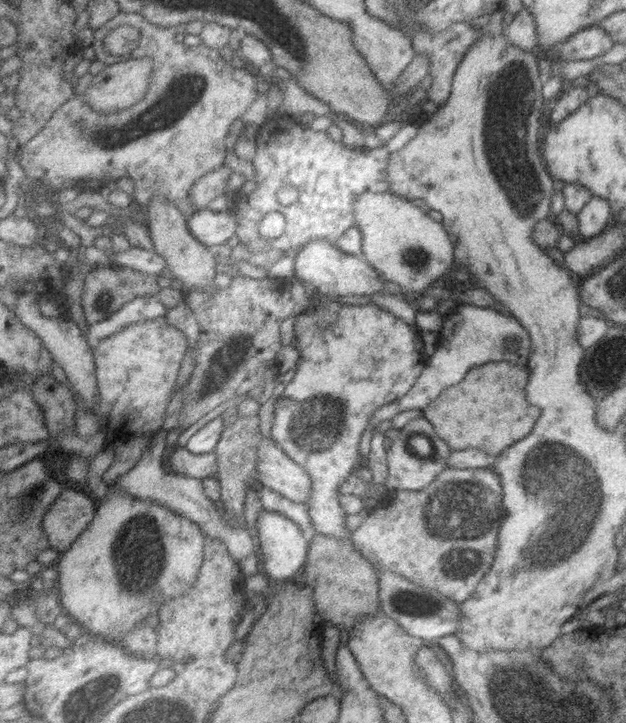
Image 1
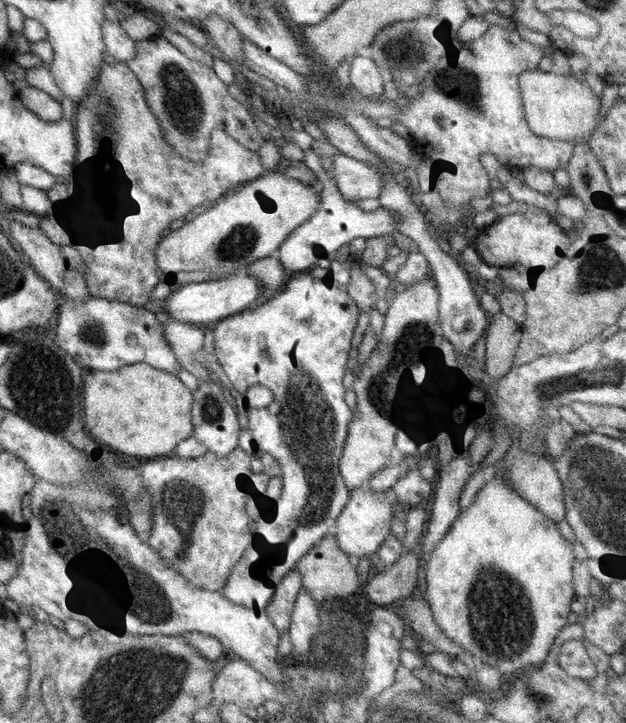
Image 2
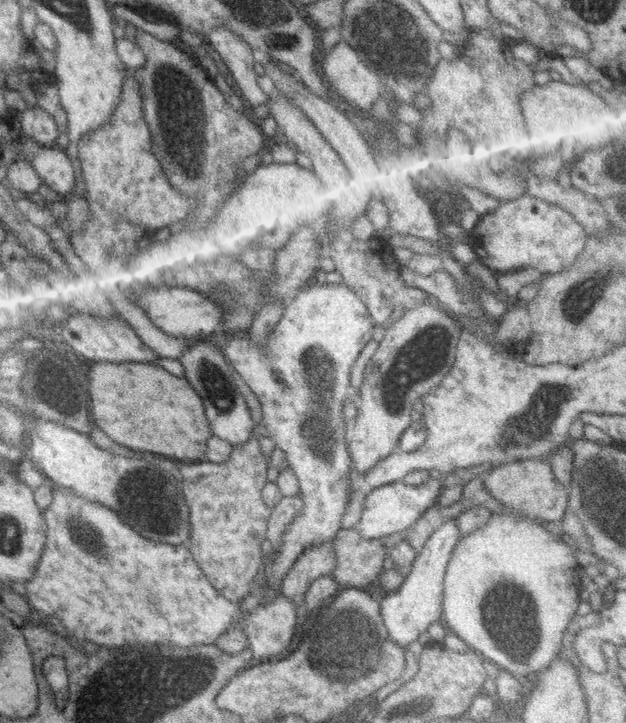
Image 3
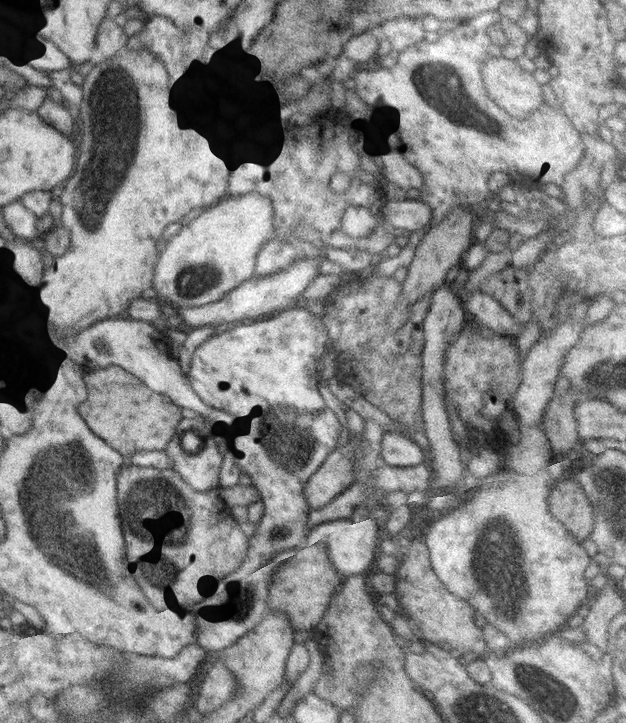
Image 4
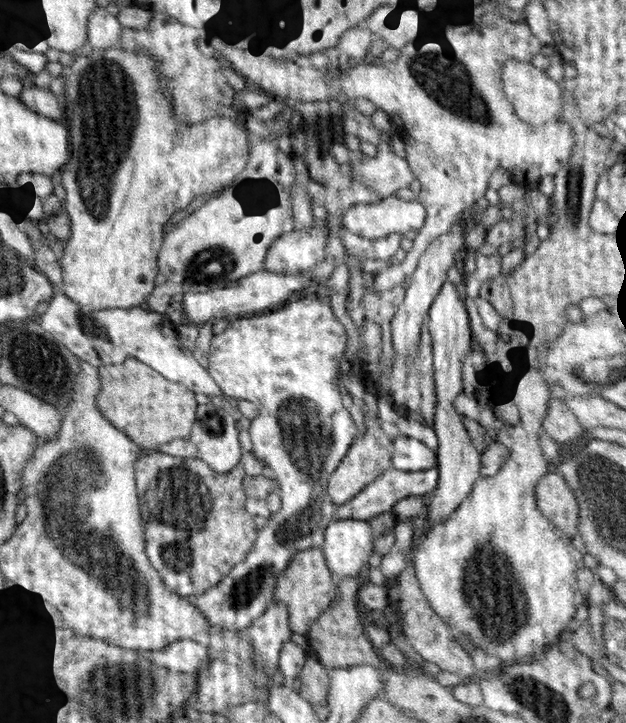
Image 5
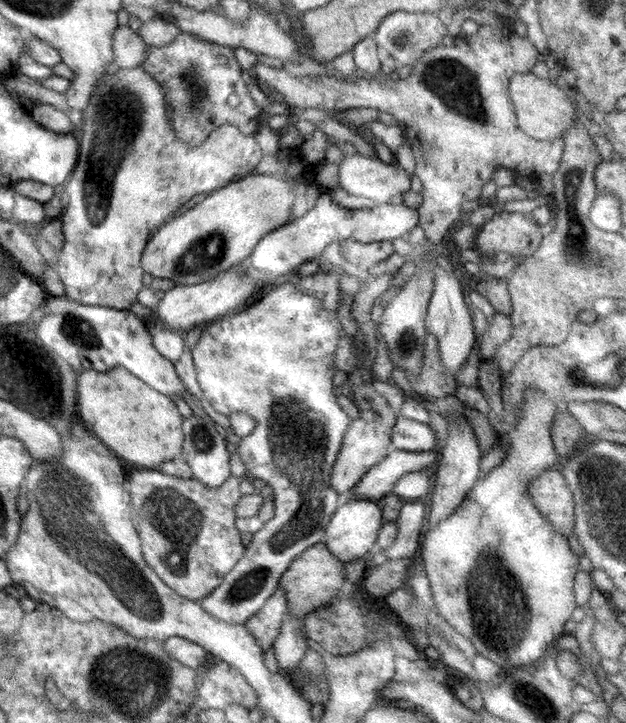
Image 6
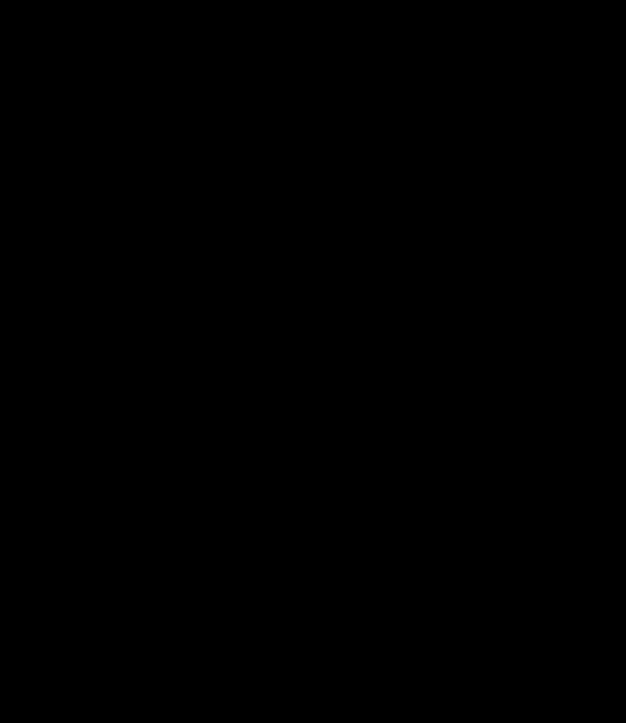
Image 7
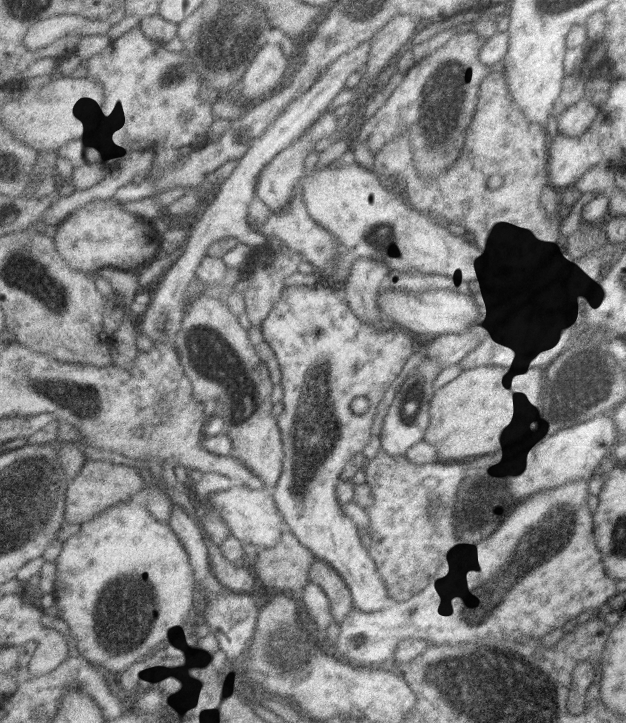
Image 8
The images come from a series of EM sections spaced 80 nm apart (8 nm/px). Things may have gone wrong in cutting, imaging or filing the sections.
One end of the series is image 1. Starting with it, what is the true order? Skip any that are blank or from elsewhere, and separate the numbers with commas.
1, 4, 5, 6, 2, 8, 3

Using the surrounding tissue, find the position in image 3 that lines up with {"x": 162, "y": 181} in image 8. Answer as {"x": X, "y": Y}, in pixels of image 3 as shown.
{"x": 470, "y": 177}

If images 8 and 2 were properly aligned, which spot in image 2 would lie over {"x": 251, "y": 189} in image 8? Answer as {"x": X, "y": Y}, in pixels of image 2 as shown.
{"x": 378, "y": 190}

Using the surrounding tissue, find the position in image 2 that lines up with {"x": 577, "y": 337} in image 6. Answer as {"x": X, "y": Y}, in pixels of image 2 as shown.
{"x": 590, "y": 343}

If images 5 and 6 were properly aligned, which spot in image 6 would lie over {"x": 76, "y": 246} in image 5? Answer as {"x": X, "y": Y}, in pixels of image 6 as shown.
{"x": 71, "y": 248}

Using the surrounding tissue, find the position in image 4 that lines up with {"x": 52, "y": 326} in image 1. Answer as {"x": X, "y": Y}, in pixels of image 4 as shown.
{"x": 569, "y": 324}

